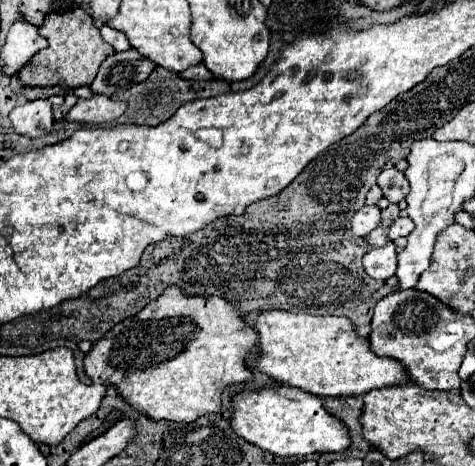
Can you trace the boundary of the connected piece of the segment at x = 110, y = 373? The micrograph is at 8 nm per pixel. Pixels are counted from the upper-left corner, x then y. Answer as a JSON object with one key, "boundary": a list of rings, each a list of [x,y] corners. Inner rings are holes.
{"boundary":[[[166,288],[158,300],[146,304],[136,316],[126,318],[108,330],[88,352],[84,370],[94,382],[116,386],[138,412],[144,412],[152,420],[192,422],[198,416],[220,412],[222,392],[228,386],[254,380],[252,370],[246,366],[246,354],[256,348],[256,342],[256,332],[238,316],[236,306],[228,304],[228,300],[218,296],[186,296],[176,288]]]}

